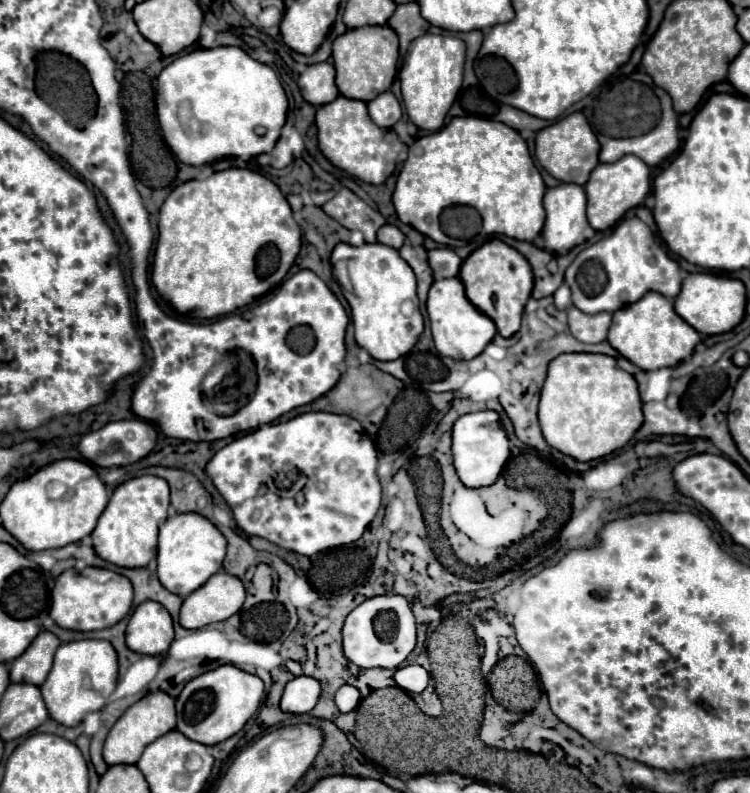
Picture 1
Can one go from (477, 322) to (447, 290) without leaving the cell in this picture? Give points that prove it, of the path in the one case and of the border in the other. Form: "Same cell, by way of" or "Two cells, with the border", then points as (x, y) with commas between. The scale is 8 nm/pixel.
Same cell, by way of (460, 319)

